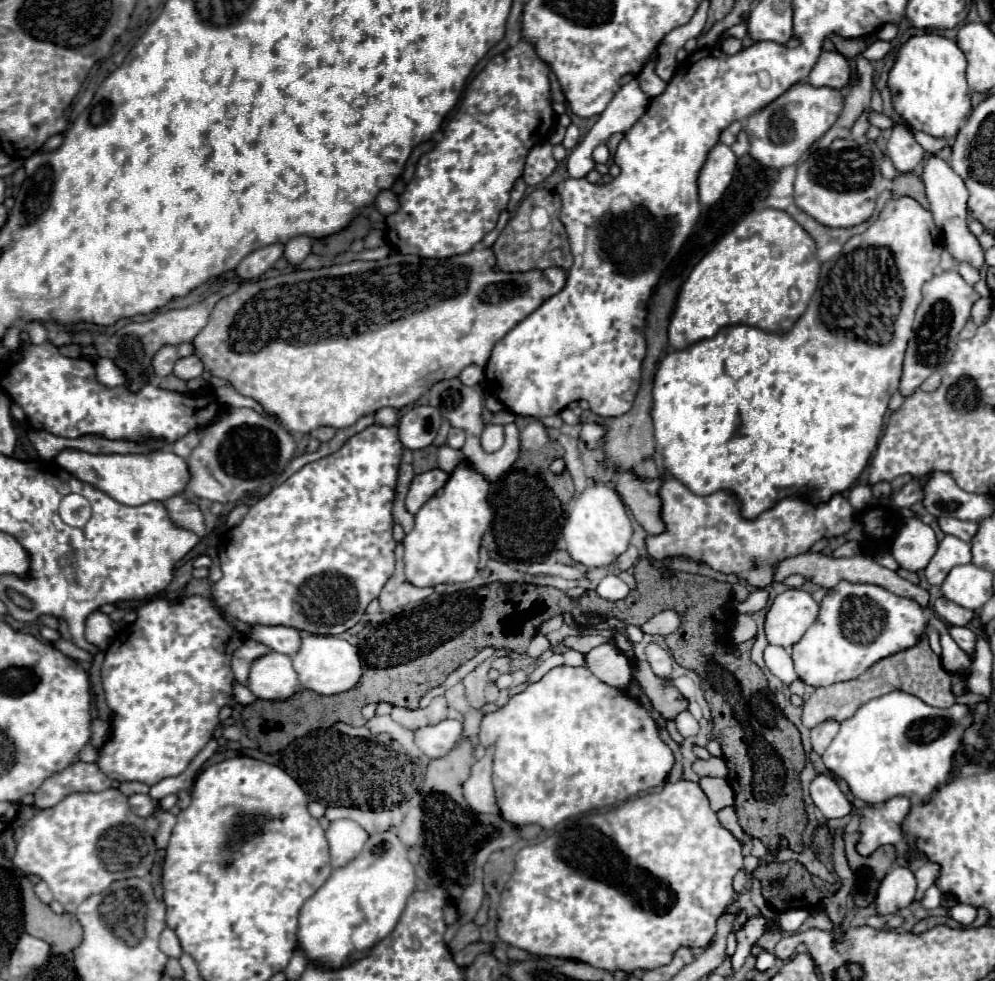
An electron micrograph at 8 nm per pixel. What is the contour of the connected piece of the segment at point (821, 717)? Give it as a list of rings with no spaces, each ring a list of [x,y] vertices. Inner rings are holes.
[[[923,635],[917,645],[901,653],[895,653],[893,657],[885,657],[877,661],[877,665],[871,665],[861,677],[853,681],[843,681],[829,687],[817,687],[813,695],[803,703],[803,725],[813,729],[815,725],[827,719],[841,723],[843,719],[851,717],[863,703],[881,697],[893,689],[901,689],[911,695],[917,695],[919,699],[923,699],[933,707],[951,707],[957,701],[957,697],[953,695],[953,683],[955,683],[955,675],[943,669],[939,655],[931,651],[927,635]]]

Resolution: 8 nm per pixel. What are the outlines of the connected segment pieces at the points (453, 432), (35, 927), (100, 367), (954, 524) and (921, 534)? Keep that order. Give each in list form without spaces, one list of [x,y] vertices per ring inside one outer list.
[[[449,429],[449,435],[447,435],[447,445],[453,447],[453,449],[461,449],[465,445],[465,433],[461,429]]]
[[[23,877],[23,913],[25,913],[25,931],[33,937],[39,937],[51,945],[53,953],[71,955],[73,949],[81,943],[83,931],[75,915],[53,913],[49,905],[37,899],[33,883]]]
[[[107,357],[99,359],[95,367],[97,367],[97,379],[105,387],[117,387],[125,383],[125,373],[121,373],[121,369],[117,369],[117,365],[113,365],[113,361],[109,361]]]
[[[941,517],[939,525],[941,525],[941,529],[945,533],[955,535],[955,537],[967,541],[967,543],[977,535],[977,529],[979,529],[977,523],[973,523],[973,521],[961,521],[961,519],[955,519],[955,517]]]
[[[919,519],[901,521],[891,543],[891,555],[903,569],[921,571],[937,551],[935,531]]]

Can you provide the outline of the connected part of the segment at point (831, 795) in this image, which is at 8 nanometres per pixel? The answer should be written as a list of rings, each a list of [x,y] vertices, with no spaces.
[[[817,775],[811,783],[811,797],[825,819],[841,819],[851,813],[853,805],[841,793],[837,783],[825,775]]]

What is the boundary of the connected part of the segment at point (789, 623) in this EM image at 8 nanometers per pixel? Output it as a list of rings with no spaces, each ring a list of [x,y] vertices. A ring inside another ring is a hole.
[[[789,589],[773,601],[767,619],[765,633],[771,645],[789,649],[817,619],[819,605],[803,589]]]

